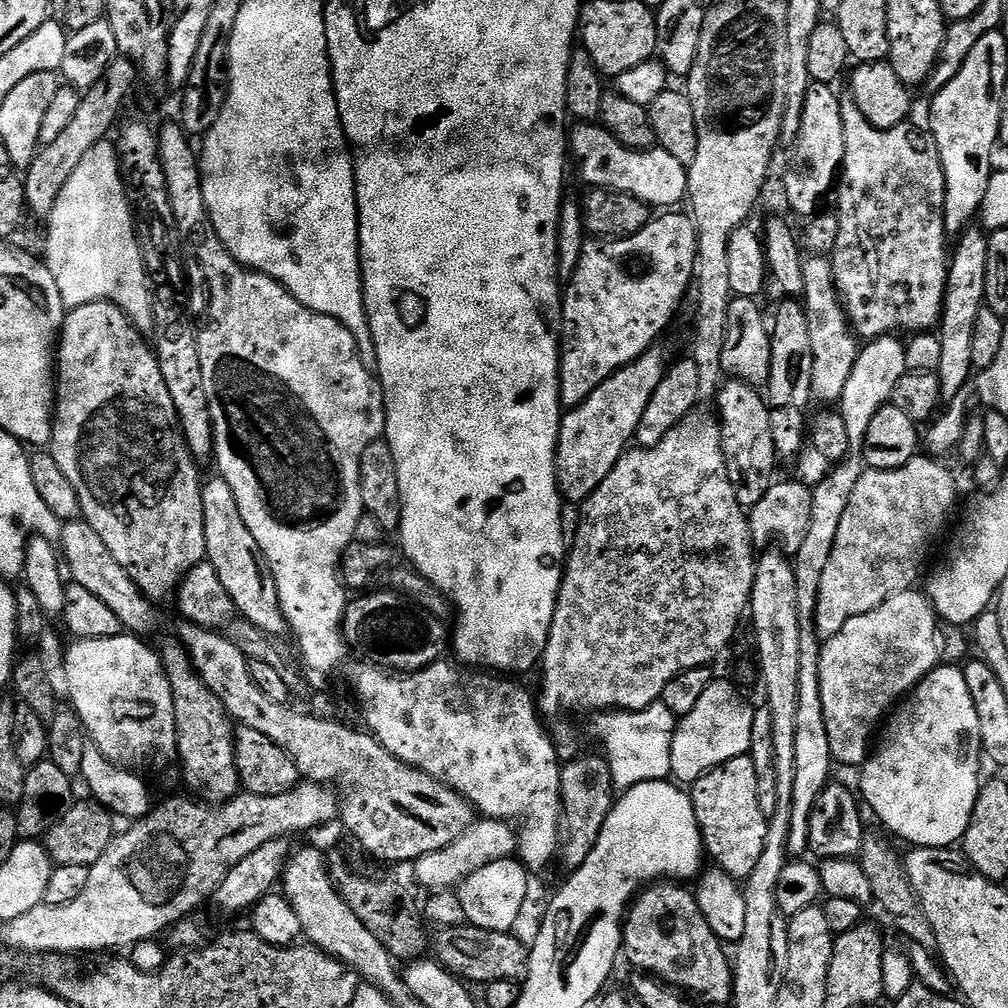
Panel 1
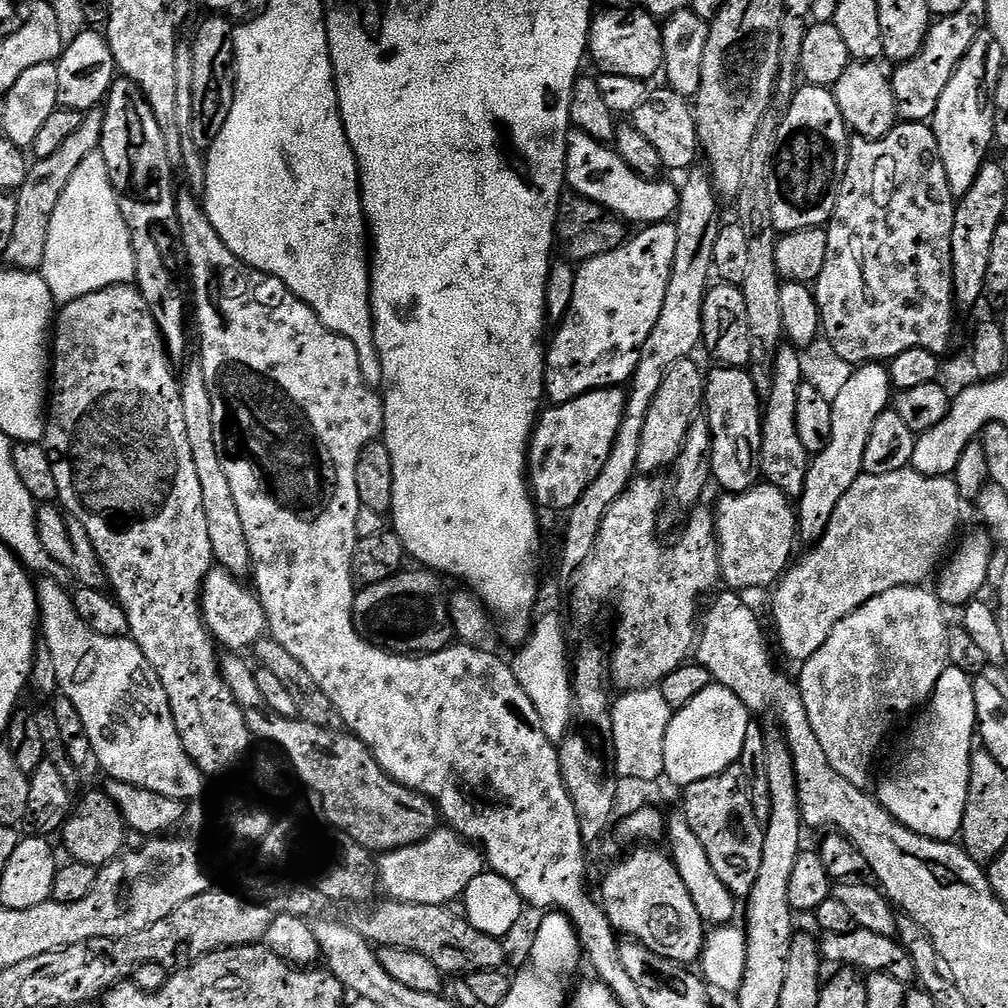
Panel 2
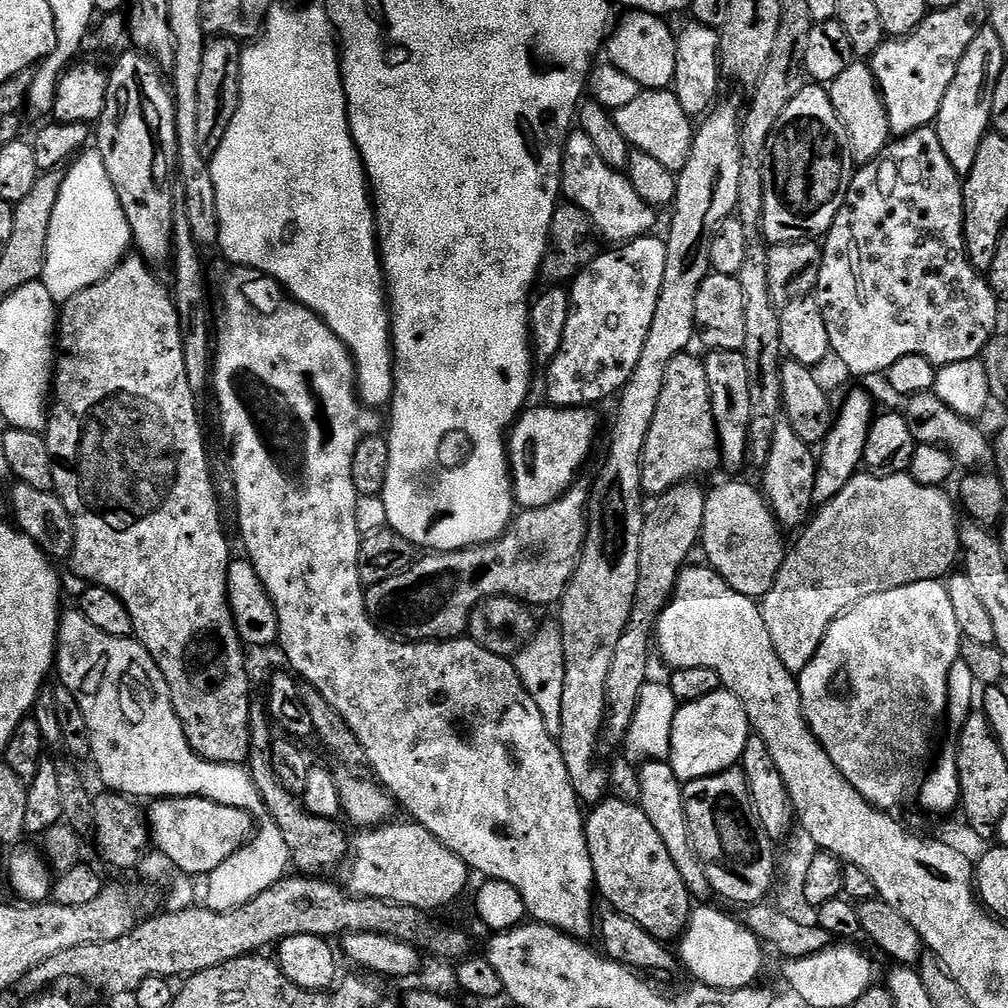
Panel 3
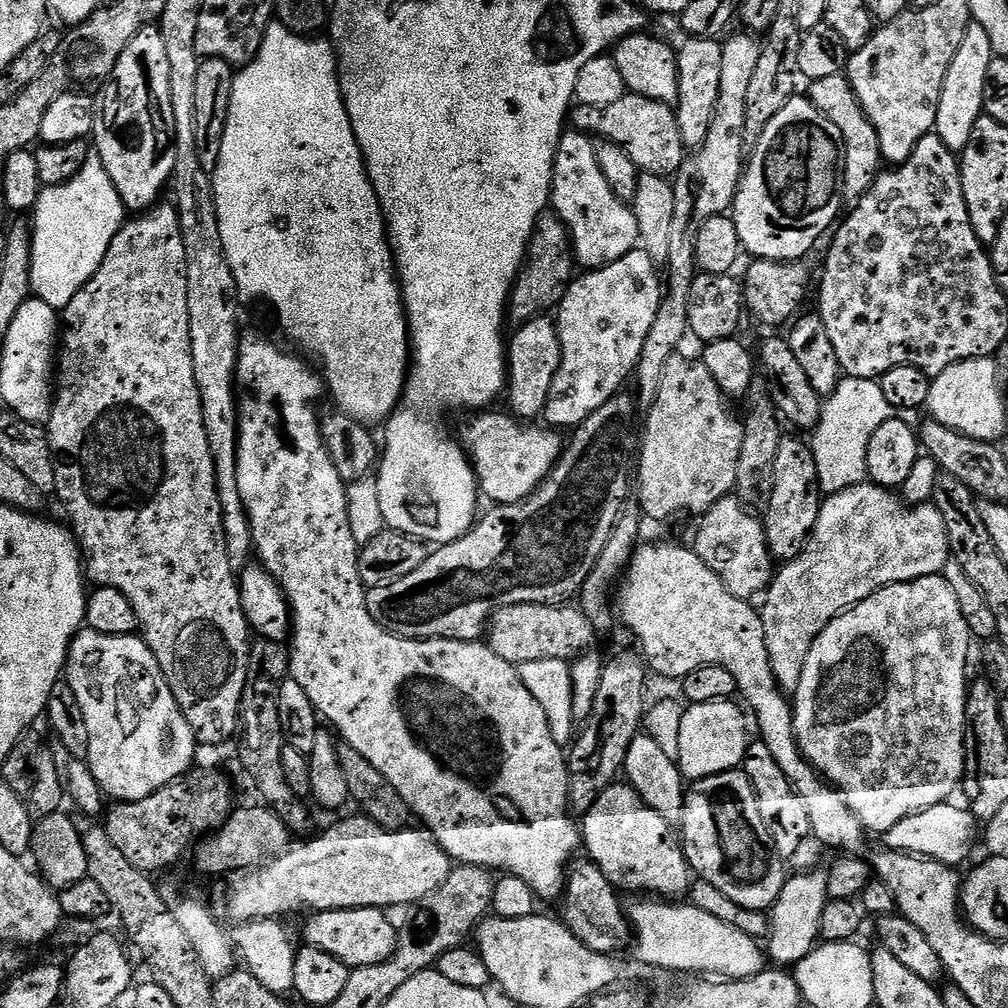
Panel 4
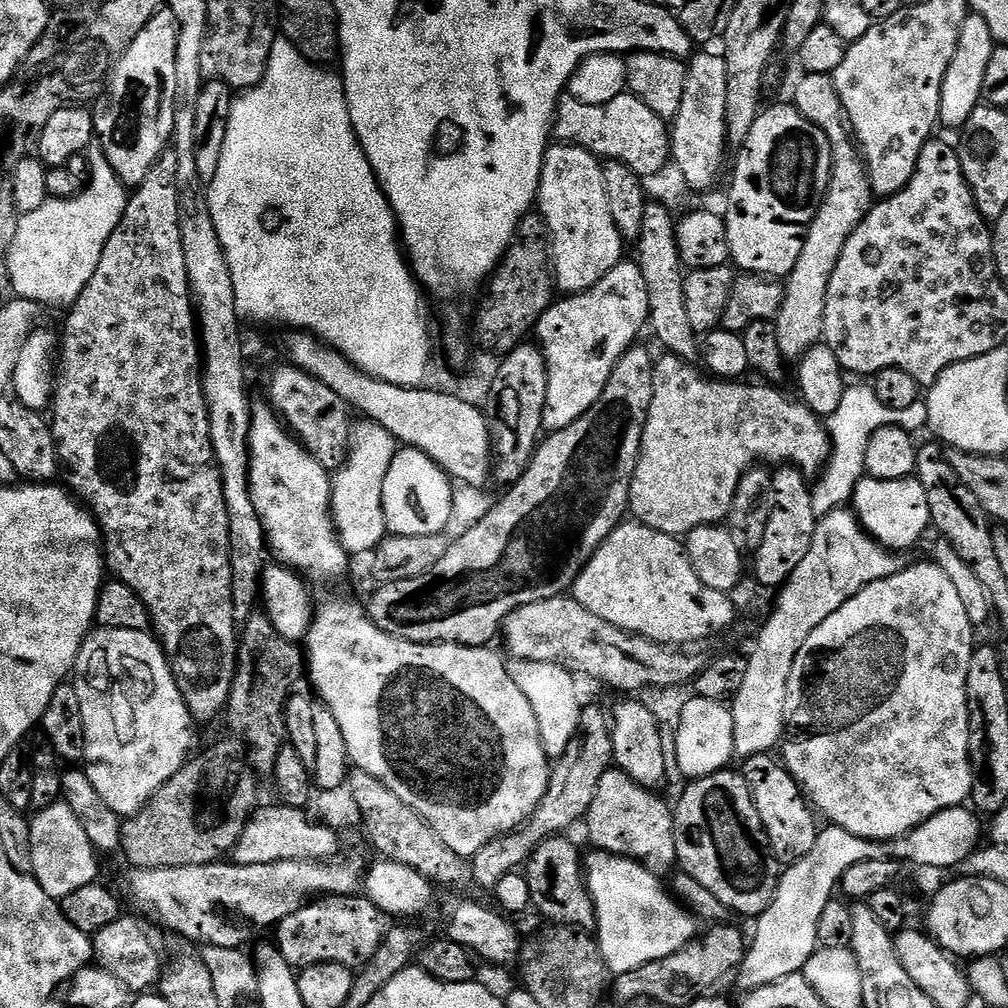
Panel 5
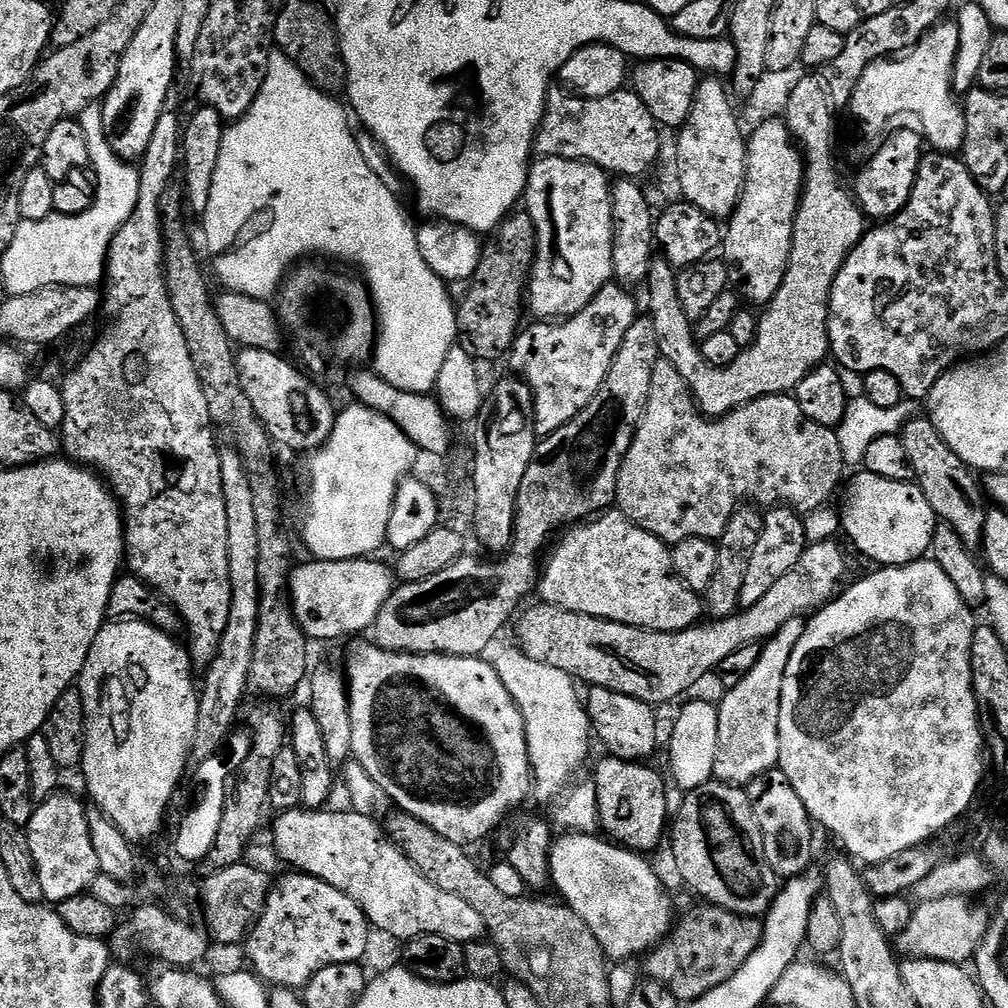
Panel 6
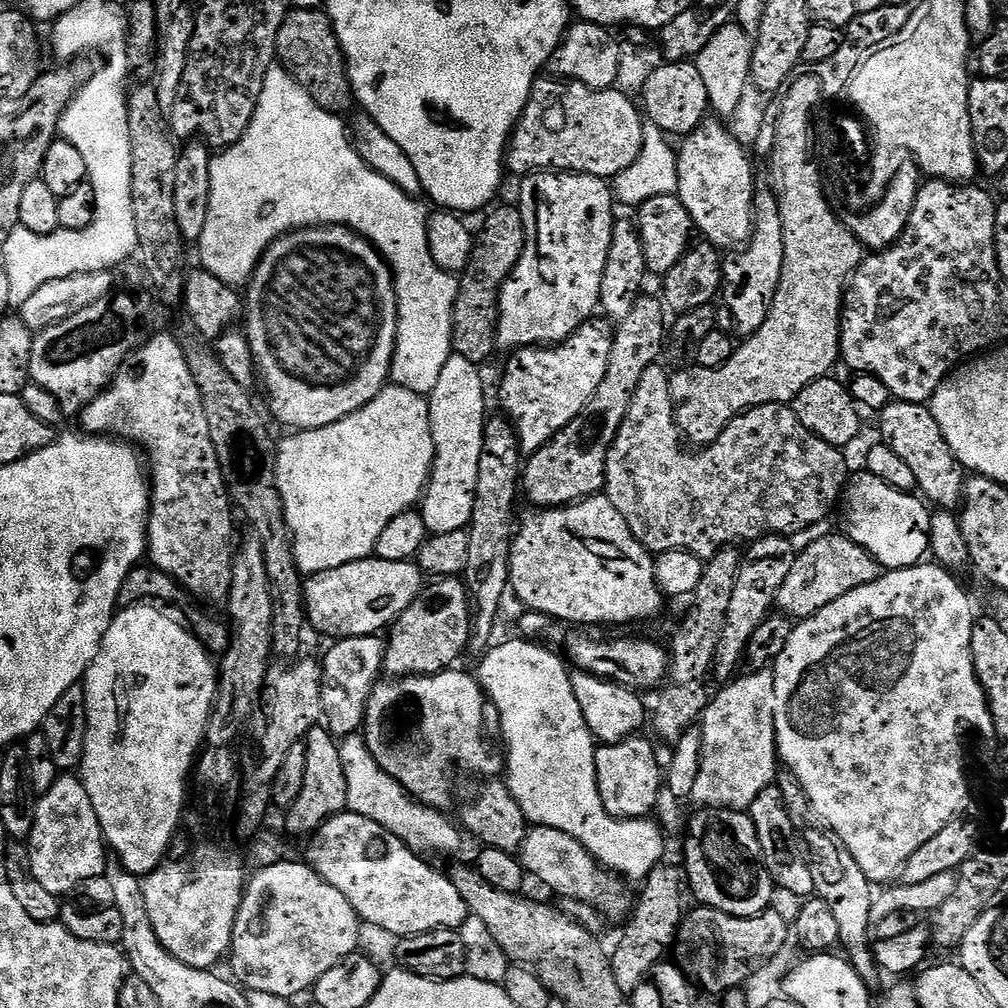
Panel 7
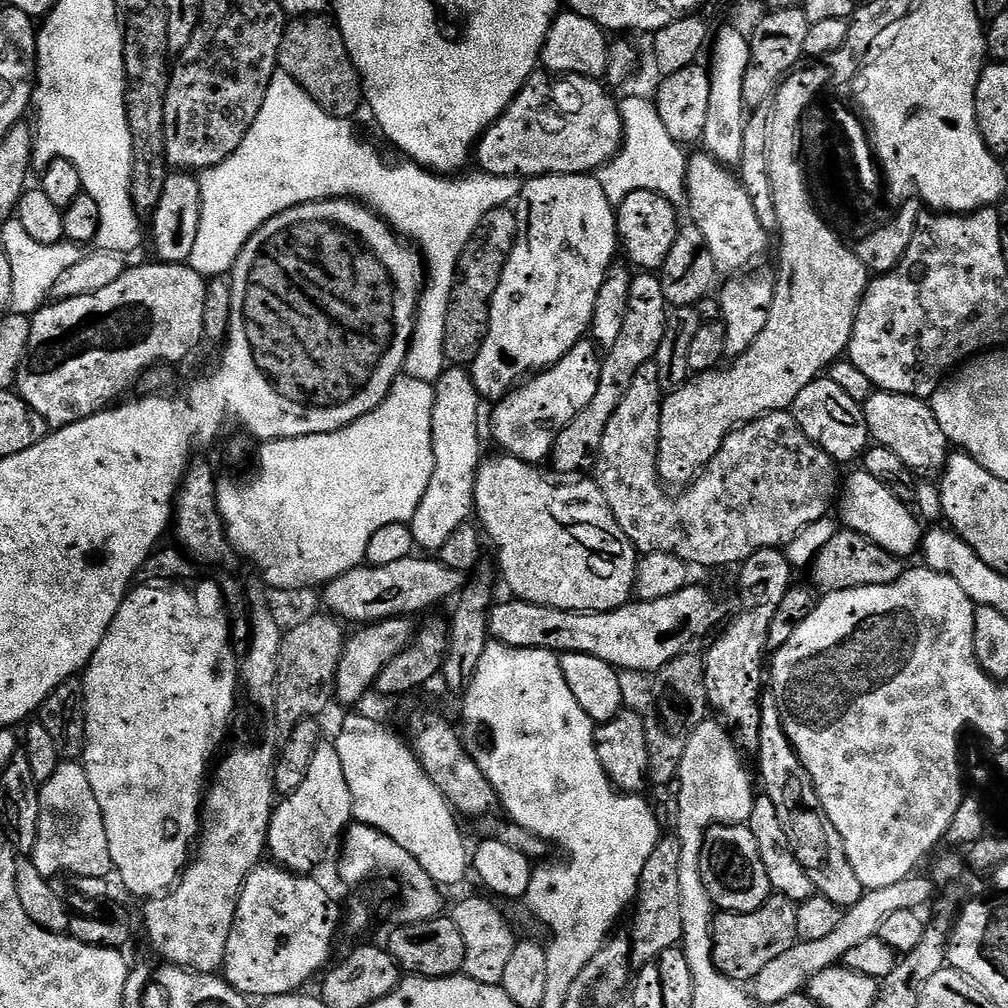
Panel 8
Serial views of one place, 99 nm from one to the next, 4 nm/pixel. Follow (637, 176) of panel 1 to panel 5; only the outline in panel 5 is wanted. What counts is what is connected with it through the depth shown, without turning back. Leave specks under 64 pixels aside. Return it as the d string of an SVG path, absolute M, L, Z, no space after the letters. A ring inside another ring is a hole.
M553 143L544 155L544 165L540 175L540 194L538 211L543 216L550 237L550 255L554 284L561 293L575 294L590 290L614 266L621 263L620 256L626 248L626 242L620 237L618 226L614 226L614 214L610 214L610 202L606 202L606 182L602 178L603 163L592 153L573 144Z

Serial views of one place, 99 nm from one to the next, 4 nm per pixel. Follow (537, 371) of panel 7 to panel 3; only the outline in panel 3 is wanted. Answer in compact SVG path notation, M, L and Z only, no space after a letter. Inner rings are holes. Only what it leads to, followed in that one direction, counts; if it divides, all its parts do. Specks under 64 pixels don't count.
M656 234L639 236L636 240L628 241L623 247L616 246L608 250L612 252L601 251L596 259L590 262L590 266L578 273L576 279L571 281L572 309L570 310L570 318L566 322L566 334L562 338L562 350L558 350L558 354L546 368L546 372L548 372L547 403L551 407L583 408L585 406L596 406L599 400L604 400L607 396L615 397L630 378L630 374L634 374L634 366L638 366L638 358L642 358L642 346L646 346L646 334L650 334L650 322L654 322L654 310L658 306L658 294L662 290L662 278L666 274L667 249L667 243L661 237L659 240Z

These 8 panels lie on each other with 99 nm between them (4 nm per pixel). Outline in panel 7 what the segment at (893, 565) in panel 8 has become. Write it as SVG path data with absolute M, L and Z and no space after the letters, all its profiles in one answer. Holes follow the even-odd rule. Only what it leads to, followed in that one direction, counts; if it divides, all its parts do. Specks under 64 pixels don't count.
M849 536L818 538L818 542L810 542L810 546L797 551L794 566L790 566L790 574L786 574L786 582L782 582L782 590L776 595L775 607L793 618L807 618L850 594L850 590L874 582L881 574L880 563Z

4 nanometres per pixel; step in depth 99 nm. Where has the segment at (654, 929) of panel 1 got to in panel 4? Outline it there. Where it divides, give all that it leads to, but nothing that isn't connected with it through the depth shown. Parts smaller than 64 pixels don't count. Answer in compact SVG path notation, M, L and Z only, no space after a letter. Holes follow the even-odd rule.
M617 782L602 790L598 802L583 813L582 848L587 859L593 860L621 893L644 892L640 894L668 902L689 895L694 873L684 857L679 835L658 810L646 806L644 799L627 782Z

